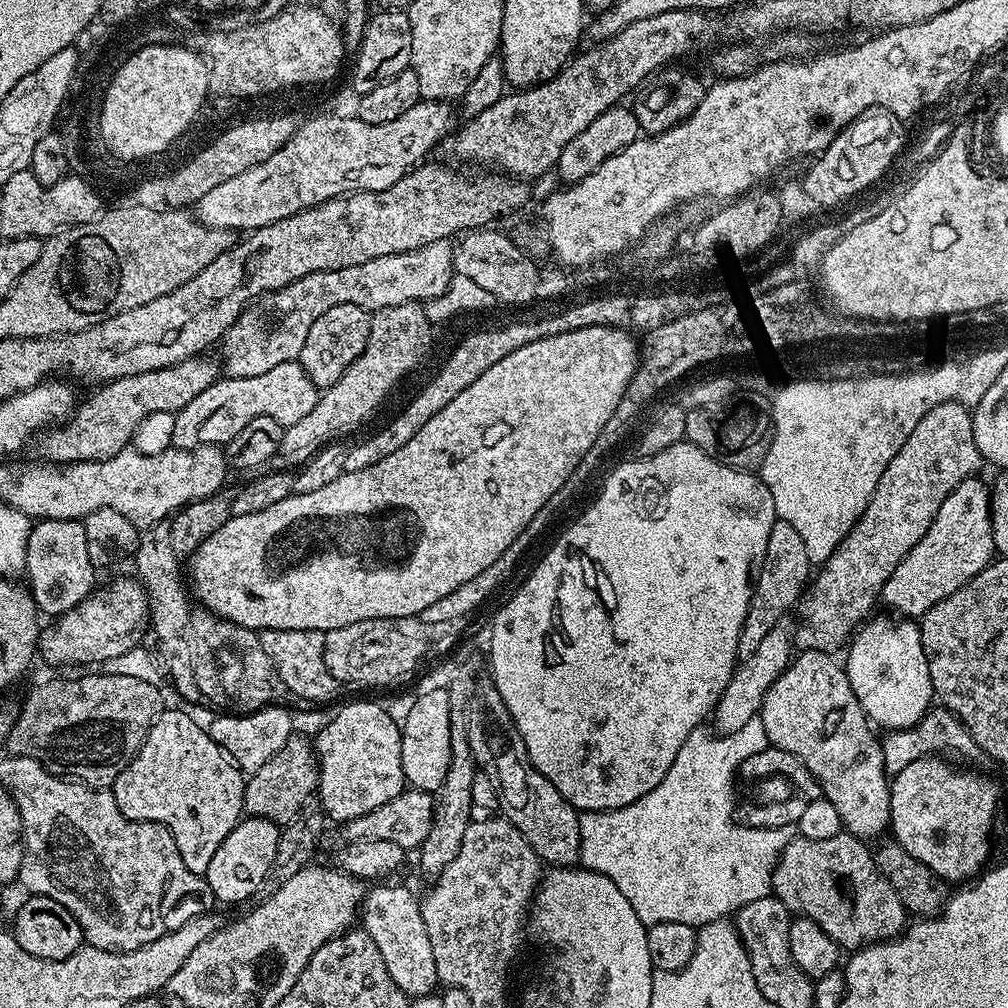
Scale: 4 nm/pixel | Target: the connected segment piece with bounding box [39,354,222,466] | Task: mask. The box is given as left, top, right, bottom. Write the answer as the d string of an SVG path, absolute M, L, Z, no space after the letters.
M207 355L192 356L186 362L166 366L162 370L150 370L146 374L130 374L126 378L109 380L101 383L100 388L93 396L88 396L77 403L73 413L67 420L59 426L52 426L39 437L41 461L49 464L81 464L83 460L105 460L114 454L118 454L123 448L129 447L133 443L133 436L138 430L143 419L149 418L150 414L159 412L177 413L186 406L186 402L191 402L193 398L198 398L202 390L209 388L221 375L222 368L212 360L207 360Z

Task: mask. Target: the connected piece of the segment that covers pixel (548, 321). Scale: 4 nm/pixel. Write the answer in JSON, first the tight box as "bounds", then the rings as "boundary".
{"bounds":[408,314,560,434],"boundary":[[[555,314],[544,316],[541,320],[524,320],[521,324],[508,324],[505,328],[492,328],[489,332],[476,332],[473,336],[468,336],[452,353],[448,356],[448,361],[440,368],[440,373],[421,390],[420,393],[413,395],[408,403],[412,406],[412,433],[418,434],[430,418],[434,418],[432,412],[438,414],[436,408],[442,410],[446,402],[454,402],[454,398],[466,386],[470,386],[480,377],[487,368],[494,366],[506,354],[518,350],[518,346],[526,346],[526,342],[538,342],[536,332],[544,332],[547,336],[560,334],[560,320]]]}

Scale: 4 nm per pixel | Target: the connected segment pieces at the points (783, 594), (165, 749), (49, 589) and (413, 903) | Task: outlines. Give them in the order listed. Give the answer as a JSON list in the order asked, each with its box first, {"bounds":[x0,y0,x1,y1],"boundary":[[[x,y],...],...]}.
[{"bounds":[738,518,810,657],"boundary":[[[777,518],[770,530],[770,539],[766,542],[766,554],[748,603],[742,634],[738,634],[738,657],[754,654],[762,638],[766,638],[766,634],[770,634],[770,630],[774,630],[774,626],[785,619],[784,615],[787,612],[789,615],[800,603],[800,598],[810,580],[808,568],[810,569],[810,561],[798,530],[794,530],[790,522]]]},{"bounds":[110,706,245,876],"boundary":[[[168,706],[152,723],[138,754],[124,767],[122,774],[118,774],[110,791],[114,802],[118,802],[118,810],[122,810],[127,820],[149,820],[166,826],[178,846],[178,854],[182,854],[182,862],[186,862],[194,874],[204,876],[210,858],[214,858],[214,850],[222,846],[226,834],[230,834],[242,819],[245,783],[245,773],[209,738],[207,727],[199,724],[190,713]]]},{"bounds":[23,520,97,617],"boundary":[[[42,520],[32,525],[32,533],[24,551],[23,571],[28,572],[26,587],[31,592],[37,609],[49,617],[61,616],[66,610],[78,606],[91,596],[94,591],[97,569],[90,562],[90,550],[86,550],[86,530],[83,523],[78,520]]]},{"bounds":[362,884,437,998],"boundary":[[[384,884],[381,888],[369,887],[364,893],[362,905],[362,928],[374,938],[390,978],[409,998],[427,996],[437,987],[434,949],[426,934],[426,922],[422,922],[420,900],[408,888],[400,884]]]}]

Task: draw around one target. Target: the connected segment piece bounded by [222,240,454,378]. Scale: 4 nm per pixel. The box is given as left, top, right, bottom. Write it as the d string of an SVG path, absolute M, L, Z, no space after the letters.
M439 240L418 250L370 258L370 262L362 262L362 266L306 274L290 286L276 292L265 292L245 307L222 341L224 356L228 359L227 375L254 378L258 374L266 374L266 370L274 370L274 366L282 366L282 362L299 360L306 334L310 334L310 326L314 326L326 310L334 310L334 306L353 304L371 314L386 306L438 299L450 286L454 275L453 251L453 245L448 240Z

